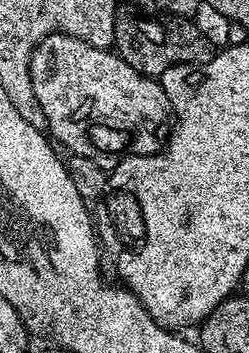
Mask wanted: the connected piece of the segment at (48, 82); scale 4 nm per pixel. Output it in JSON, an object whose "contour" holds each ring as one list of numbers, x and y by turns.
{"contour":[[69,34,49,35,37,44,36,51,32,54,32,59,30,60,30,80,34,84,34,96,38,100,38,104,44,113,47,133,51,135,57,143,60,141,61,144,68,149,68,152,77,154,78,156,86,156,90,160,94,160,103,170,111,171,116,163,125,157,126,151,129,155,159,154,160,151,164,149,170,137,170,123,173,121,174,115,172,113,172,106,168,103,166,92,160,86,159,81,157,81,155,77,140,74,134,68,130,68,130,64,126,64,120,59,120,55,111,49,100,50,98,47,91,46,90,43,84,42,80,38,75,38]]}

